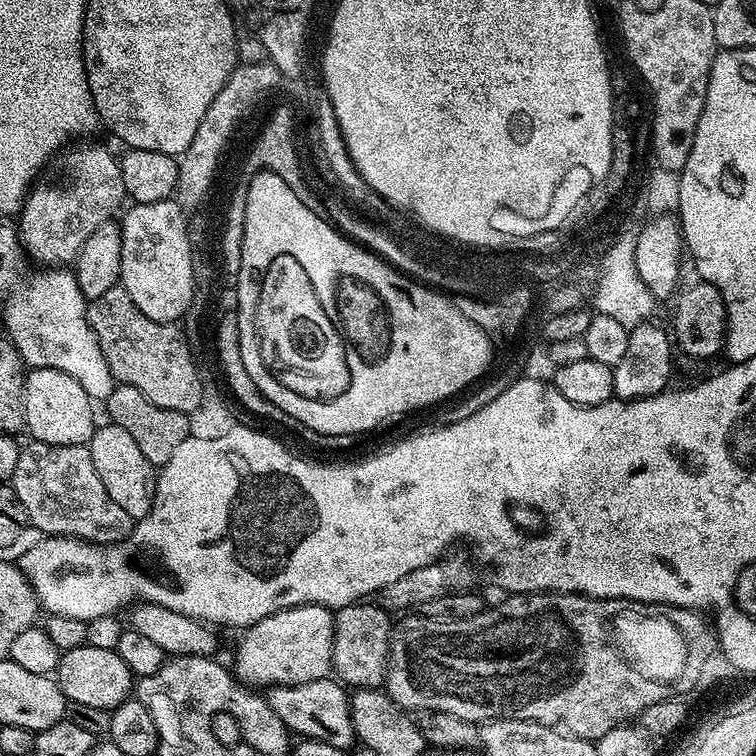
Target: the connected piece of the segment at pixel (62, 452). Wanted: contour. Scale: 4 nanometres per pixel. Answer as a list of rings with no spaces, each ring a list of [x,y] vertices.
[[[25,443],[20,450],[18,466],[14,466],[11,481],[14,494],[18,494],[18,502],[28,515],[29,525],[37,528],[40,534],[50,536],[73,536],[75,540],[85,540],[91,544],[116,544],[125,540],[134,527],[134,521],[122,506],[117,506],[114,498],[110,498],[106,486],[102,486],[102,478],[98,478],[98,470],[94,470],[94,458],[90,458],[87,444],[74,446],[50,446],[49,444]]]

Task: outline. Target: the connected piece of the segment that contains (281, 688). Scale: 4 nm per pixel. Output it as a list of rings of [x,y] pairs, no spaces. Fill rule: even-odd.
[[[325,678],[301,684],[277,684],[267,689],[266,703],[272,707],[274,714],[278,714],[278,718],[282,718],[289,733],[297,737],[330,742],[330,746],[338,746],[345,750],[351,749],[357,743],[349,693],[345,685],[335,679]]]

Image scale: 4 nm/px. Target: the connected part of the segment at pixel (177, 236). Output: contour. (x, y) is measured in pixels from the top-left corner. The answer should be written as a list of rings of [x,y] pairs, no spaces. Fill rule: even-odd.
[[[169,198],[159,200],[158,202],[146,202],[145,204],[133,203],[132,209],[125,214],[124,220],[119,221],[120,237],[122,238],[122,266],[120,267],[119,287],[126,290],[126,294],[130,294],[134,306],[138,306],[138,310],[142,310],[142,314],[146,314],[146,318],[154,318],[154,322],[166,322],[167,324],[176,324],[183,321],[184,318],[180,312],[184,312],[184,304],[188,304],[188,296],[192,296],[192,268],[188,268],[188,254],[194,250],[194,243],[188,237],[188,220],[185,211],[177,204],[175,199]]]

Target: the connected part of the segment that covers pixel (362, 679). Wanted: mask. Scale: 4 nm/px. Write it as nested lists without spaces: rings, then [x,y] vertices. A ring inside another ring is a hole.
[[[357,602],[339,609],[334,619],[336,625],[332,639],[332,672],[349,689],[379,689],[388,670],[388,641],[394,627],[393,621],[388,621],[391,620],[389,613],[376,602]]]

